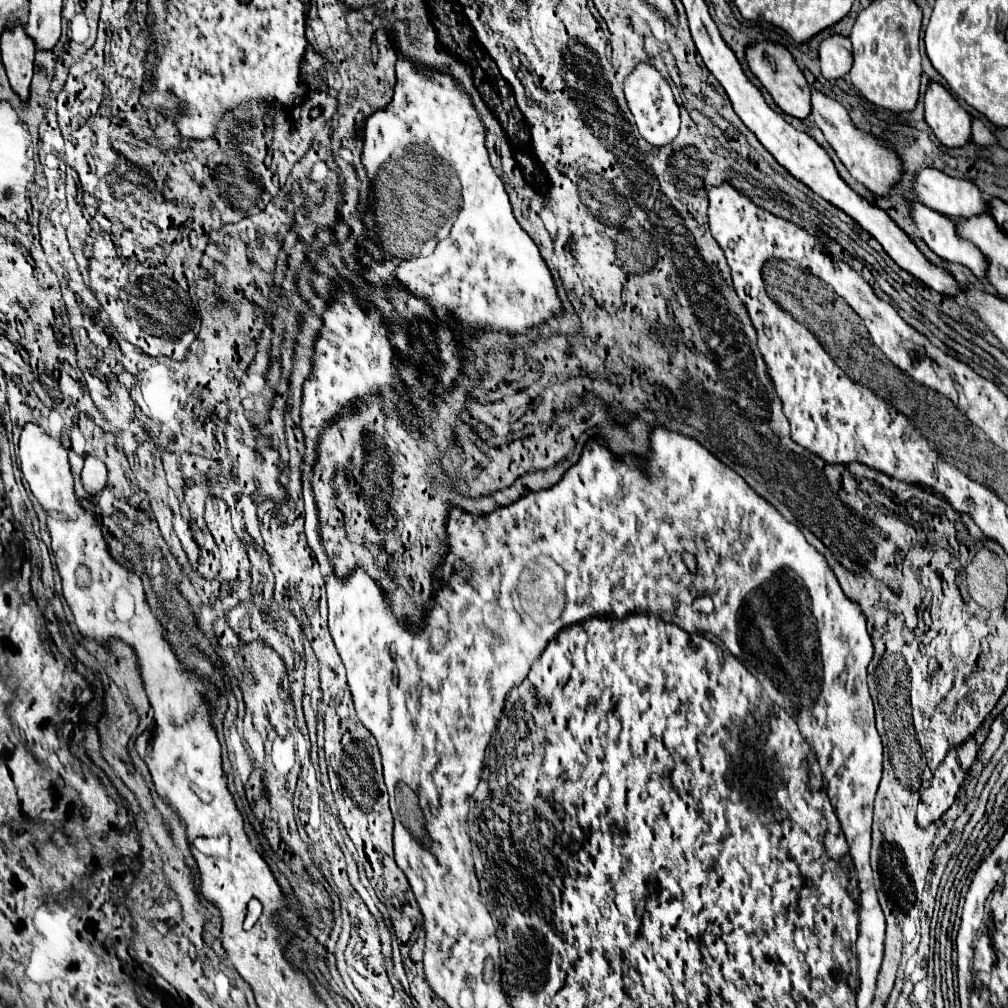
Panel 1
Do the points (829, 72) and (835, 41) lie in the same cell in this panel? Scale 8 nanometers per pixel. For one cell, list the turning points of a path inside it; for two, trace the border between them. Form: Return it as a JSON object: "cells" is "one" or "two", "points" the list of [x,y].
{"cells":"one","points":[[829,69]]}

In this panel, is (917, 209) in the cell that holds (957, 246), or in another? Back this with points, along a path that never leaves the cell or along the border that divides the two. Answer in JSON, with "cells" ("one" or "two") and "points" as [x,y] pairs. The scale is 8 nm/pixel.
{"cells":"one","points":[[940,225]]}

